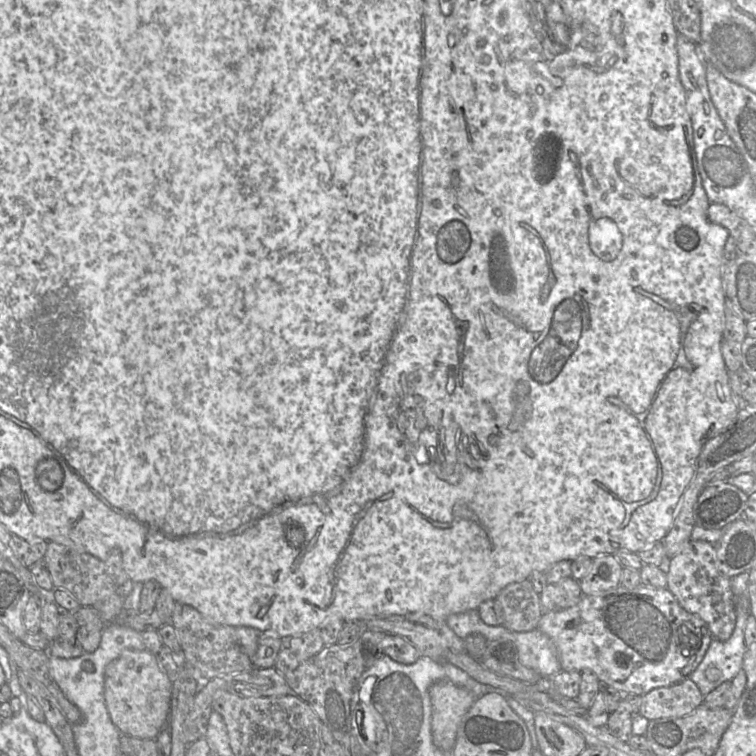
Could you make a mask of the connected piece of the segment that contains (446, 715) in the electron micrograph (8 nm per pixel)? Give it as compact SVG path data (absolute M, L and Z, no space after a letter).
M444 680L433 683L429 695L433 743L441 750L452 750L458 726L476 698L469 690Z

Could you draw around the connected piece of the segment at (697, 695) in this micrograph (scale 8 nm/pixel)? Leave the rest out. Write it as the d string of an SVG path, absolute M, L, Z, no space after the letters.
M686 678L676 684L652 689L641 696L639 714L648 720L684 717L703 705L704 695L697 684Z

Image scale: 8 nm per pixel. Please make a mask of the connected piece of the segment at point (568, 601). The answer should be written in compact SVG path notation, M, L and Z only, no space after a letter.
M572 577L548 583L540 595L543 614L575 605L582 598L580 582Z

